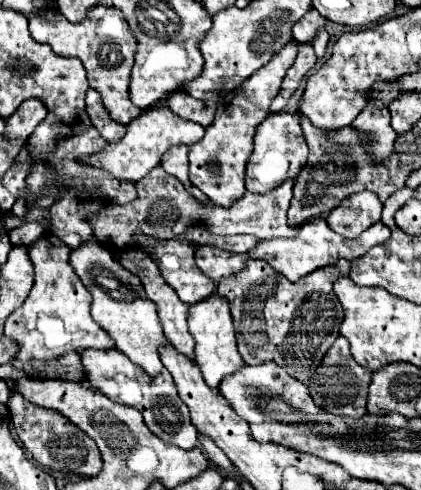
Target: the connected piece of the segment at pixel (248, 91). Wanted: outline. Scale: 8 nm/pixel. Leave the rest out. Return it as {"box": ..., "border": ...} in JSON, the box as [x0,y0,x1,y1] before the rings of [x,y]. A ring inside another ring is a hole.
{"box":[190,42,296,206],"border":[[[290,42],[284,46],[264,68],[254,72],[236,92],[226,94],[218,102],[218,112],[212,124],[206,128],[204,138],[190,146],[190,180],[194,186],[198,186],[214,204],[218,206],[232,206],[236,200],[240,200],[246,192],[244,186],[244,168],[248,162],[248,156],[252,152],[252,136],[256,130],[256,124],[264,120],[270,114],[270,102],[276,98],[282,78],[286,70],[294,64],[296,58],[296,46]]]}

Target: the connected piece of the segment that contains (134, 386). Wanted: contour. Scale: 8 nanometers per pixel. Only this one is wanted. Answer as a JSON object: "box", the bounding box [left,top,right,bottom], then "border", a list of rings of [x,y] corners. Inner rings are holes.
{"box":[82,350,198,450],"border":[[[84,350],[82,360],[86,368],[86,380],[92,384],[92,388],[110,396],[110,400],[140,410],[144,416],[144,424],[150,428],[152,434],[184,450],[192,450],[196,446],[198,430],[192,424],[188,406],[180,400],[176,384],[168,372],[160,372],[160,376],[148,376],[142,368],[132,364],[128,356],[124,356],[120,350]]]}

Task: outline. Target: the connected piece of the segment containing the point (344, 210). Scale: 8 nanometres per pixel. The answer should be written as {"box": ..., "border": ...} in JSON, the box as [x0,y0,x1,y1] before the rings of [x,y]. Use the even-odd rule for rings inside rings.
{"box":[328,190,382,238],"border":[[[365,190],[348,196],[338,208],[334,208],[328,216],[328,224],[340,236],[354,238],[381,220],[381,216],[382,202],[374,192]]]}

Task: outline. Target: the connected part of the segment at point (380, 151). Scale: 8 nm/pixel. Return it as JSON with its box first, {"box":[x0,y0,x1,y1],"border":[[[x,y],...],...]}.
{"box":[354,106,396,158],"border":[[[366,106],[360,116],[356,116],[354,126],[358,130],[364,130],[372,136],[374,150],[376,150],[376,158],[386,158],[388,152],[392,150],[392,144],[396,140],[396,132],[390,128],[390,112],[384,108],[374,108],[374,106]]]}

